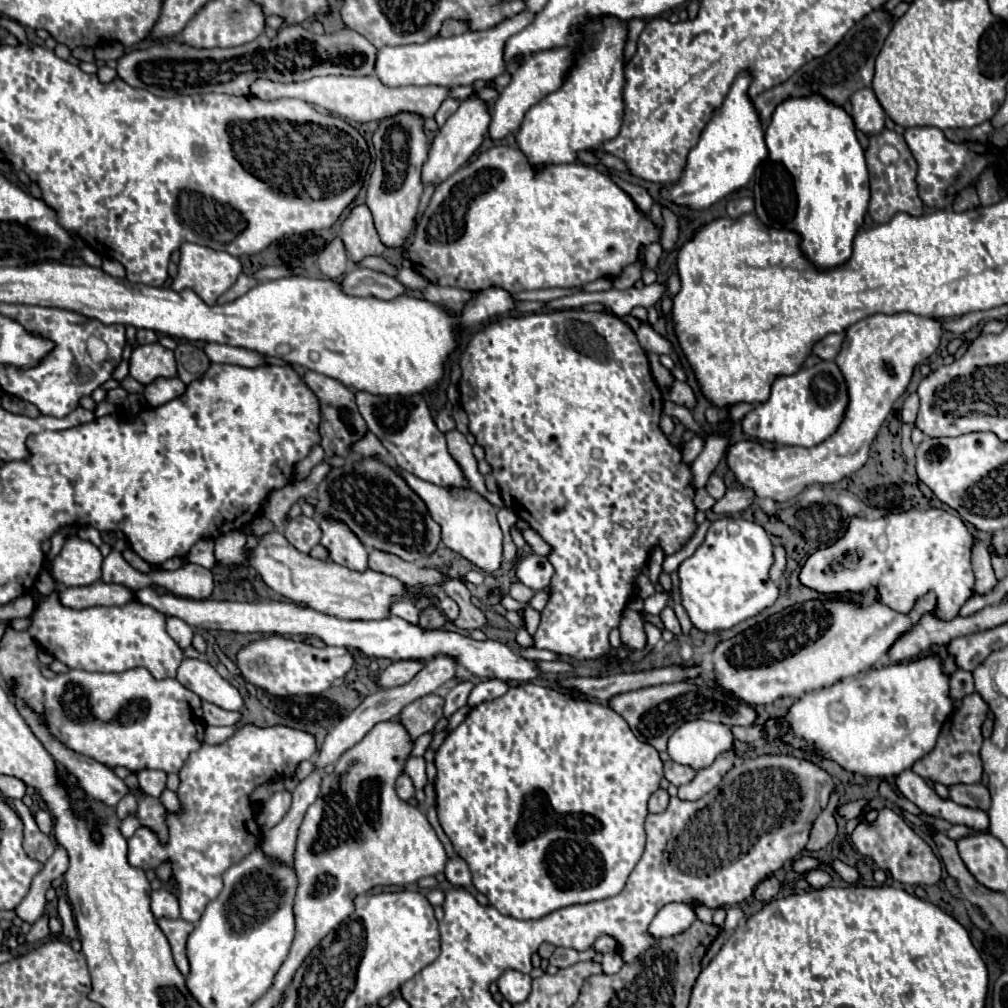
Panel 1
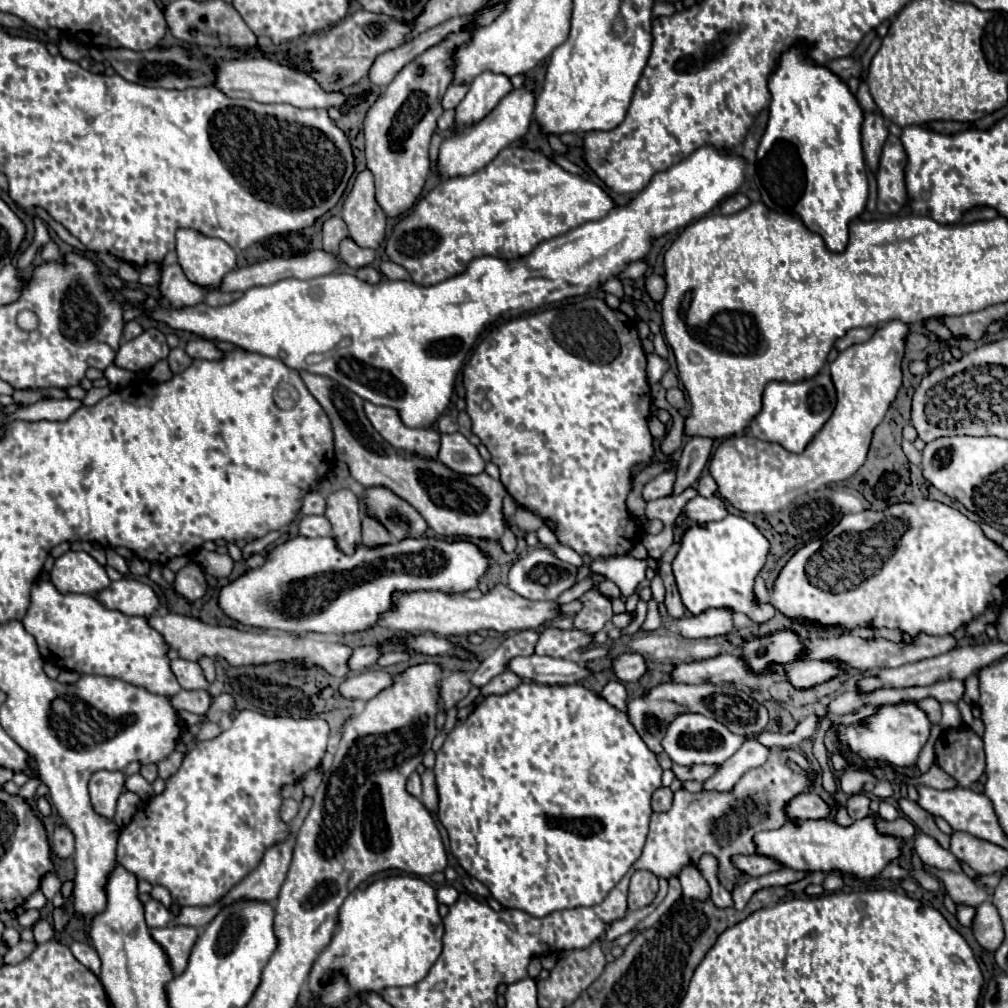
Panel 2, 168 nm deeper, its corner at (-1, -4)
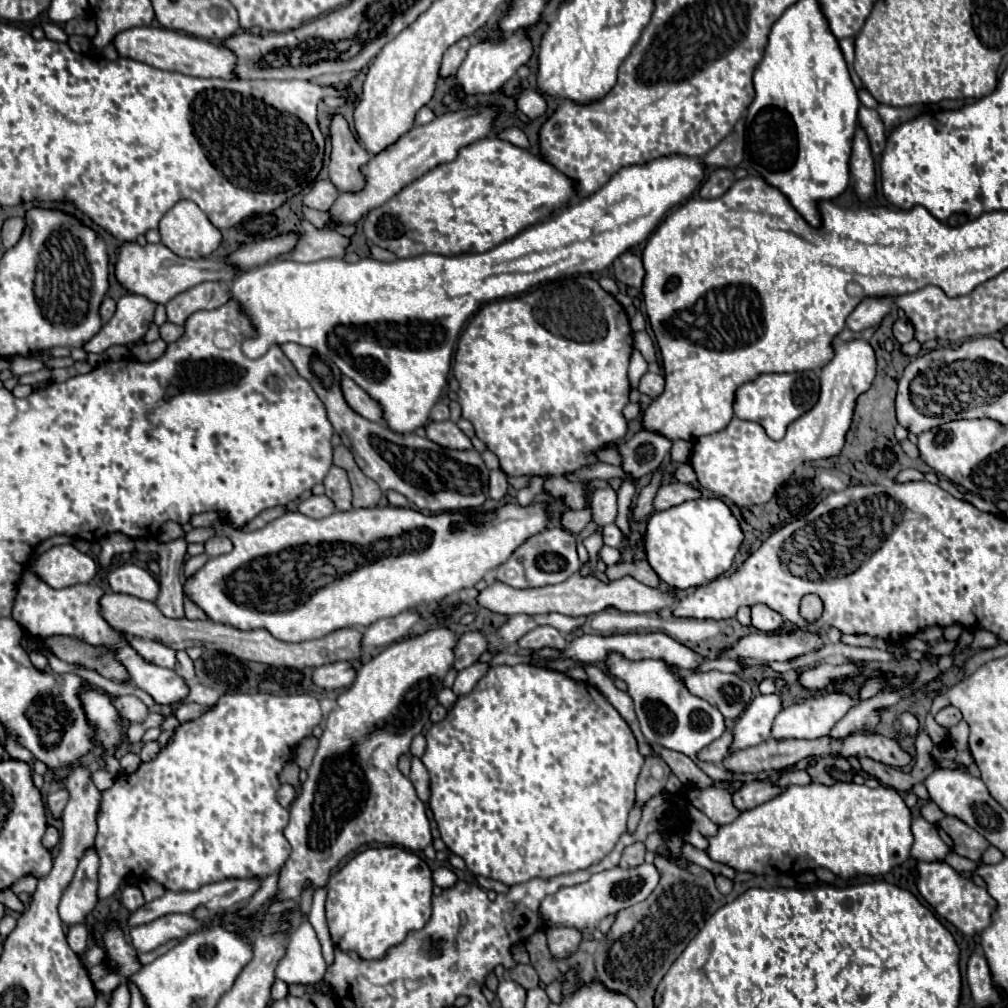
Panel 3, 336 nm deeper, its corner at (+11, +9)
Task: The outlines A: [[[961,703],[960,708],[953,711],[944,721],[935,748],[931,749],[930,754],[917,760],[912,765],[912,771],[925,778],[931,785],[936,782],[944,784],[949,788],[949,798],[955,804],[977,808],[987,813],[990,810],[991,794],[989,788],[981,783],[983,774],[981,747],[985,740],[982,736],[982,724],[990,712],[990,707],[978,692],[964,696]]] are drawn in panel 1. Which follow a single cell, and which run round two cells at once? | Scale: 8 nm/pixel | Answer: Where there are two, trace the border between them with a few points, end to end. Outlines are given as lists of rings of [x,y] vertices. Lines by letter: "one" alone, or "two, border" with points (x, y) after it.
A: two, border (980, 783), (958, 783), (949, 789)

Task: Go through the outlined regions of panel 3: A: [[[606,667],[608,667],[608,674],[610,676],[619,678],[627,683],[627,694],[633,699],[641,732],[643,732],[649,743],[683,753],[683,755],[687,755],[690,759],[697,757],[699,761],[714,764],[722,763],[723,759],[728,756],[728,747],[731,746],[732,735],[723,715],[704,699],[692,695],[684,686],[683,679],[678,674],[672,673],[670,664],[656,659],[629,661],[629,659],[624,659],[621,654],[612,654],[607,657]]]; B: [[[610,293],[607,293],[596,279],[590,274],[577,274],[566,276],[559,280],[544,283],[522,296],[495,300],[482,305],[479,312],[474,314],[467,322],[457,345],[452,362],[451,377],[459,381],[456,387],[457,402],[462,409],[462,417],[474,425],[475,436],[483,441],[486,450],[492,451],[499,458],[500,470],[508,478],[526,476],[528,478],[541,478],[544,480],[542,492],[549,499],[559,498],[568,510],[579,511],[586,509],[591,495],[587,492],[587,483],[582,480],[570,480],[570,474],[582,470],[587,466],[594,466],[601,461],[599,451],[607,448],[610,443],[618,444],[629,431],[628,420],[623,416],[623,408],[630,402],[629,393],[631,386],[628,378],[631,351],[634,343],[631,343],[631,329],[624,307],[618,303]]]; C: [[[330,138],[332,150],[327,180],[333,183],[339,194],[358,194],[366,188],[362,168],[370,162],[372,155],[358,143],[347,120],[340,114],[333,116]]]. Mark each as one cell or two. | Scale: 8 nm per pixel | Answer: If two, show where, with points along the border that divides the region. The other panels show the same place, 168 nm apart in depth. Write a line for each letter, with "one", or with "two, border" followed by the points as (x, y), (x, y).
A: two, border (727, 727), (718, 738), (701, 748), (695, 754), (696, 756)
B: one
C: one

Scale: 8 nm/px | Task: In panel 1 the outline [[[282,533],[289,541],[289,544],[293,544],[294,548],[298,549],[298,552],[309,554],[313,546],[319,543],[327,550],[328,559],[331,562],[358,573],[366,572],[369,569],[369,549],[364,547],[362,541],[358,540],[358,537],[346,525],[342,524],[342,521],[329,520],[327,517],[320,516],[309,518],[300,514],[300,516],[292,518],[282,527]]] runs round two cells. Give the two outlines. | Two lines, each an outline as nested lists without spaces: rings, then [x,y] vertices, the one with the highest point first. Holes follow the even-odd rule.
[[[300,514],[292,518],[282,527],[282,533],[289,544],[293,544],[298,552],[310,553],[313,546],[321,540],[321,528],[318,527],[316,517],[306,517]]]
[[[316,516],[316,519],[321,528],[319,544],[327,550],[328,559],[352,571],[366,572],[369,569],[369,549],[364,547],[362,541],[342,521],[320,516]]]

